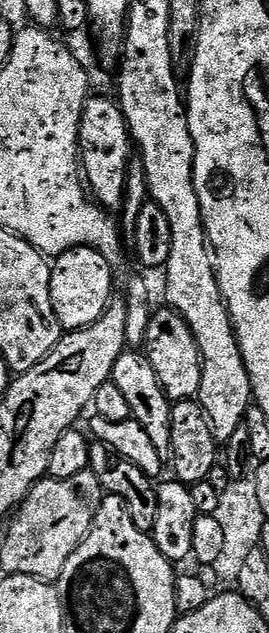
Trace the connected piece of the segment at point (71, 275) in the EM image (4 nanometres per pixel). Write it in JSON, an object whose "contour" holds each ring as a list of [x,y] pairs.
{"contour":[[[88,246],[73,248],[69,252],[59,255],[54,259],[51,268],[51,299],[53,300],[53,312],[57,312],[57,320],[63,325],[64,331],[80,330],[89,324],[93,324],[113,301],[111,295],[111,277],[113,271],[105,256]]]}

